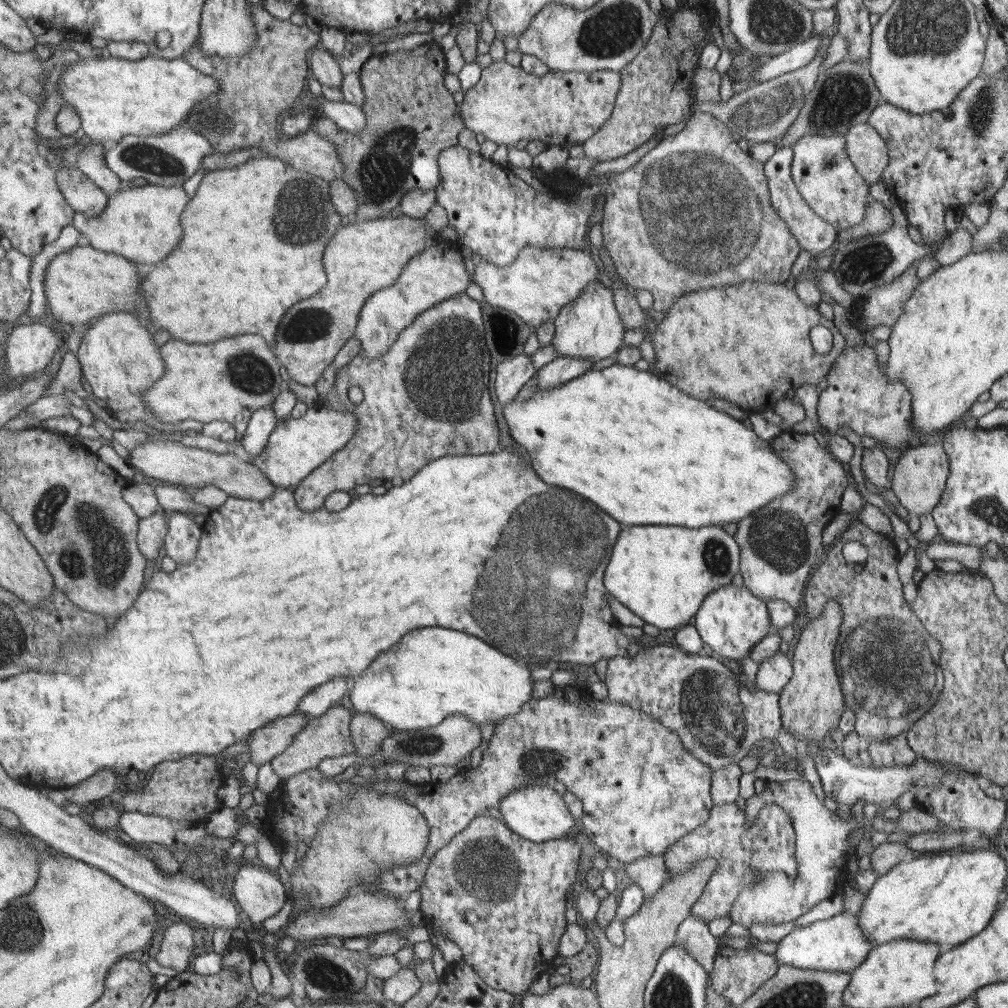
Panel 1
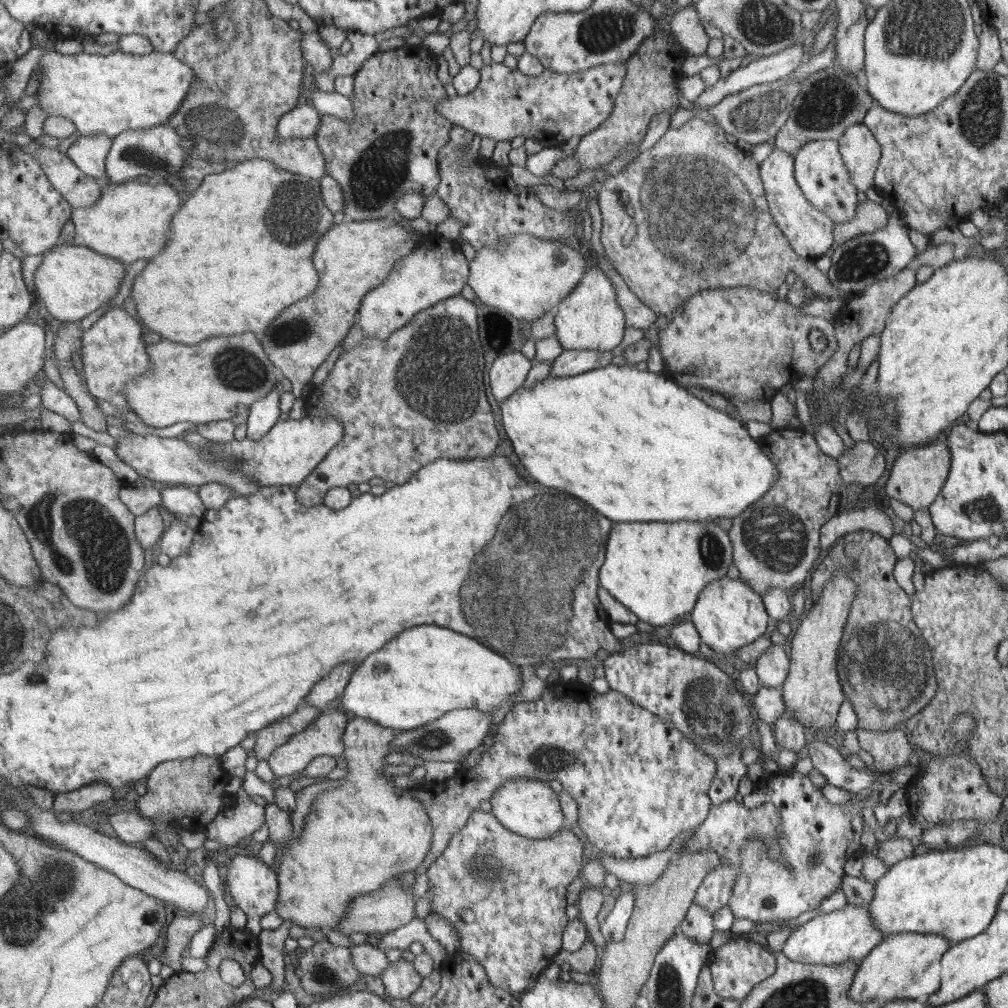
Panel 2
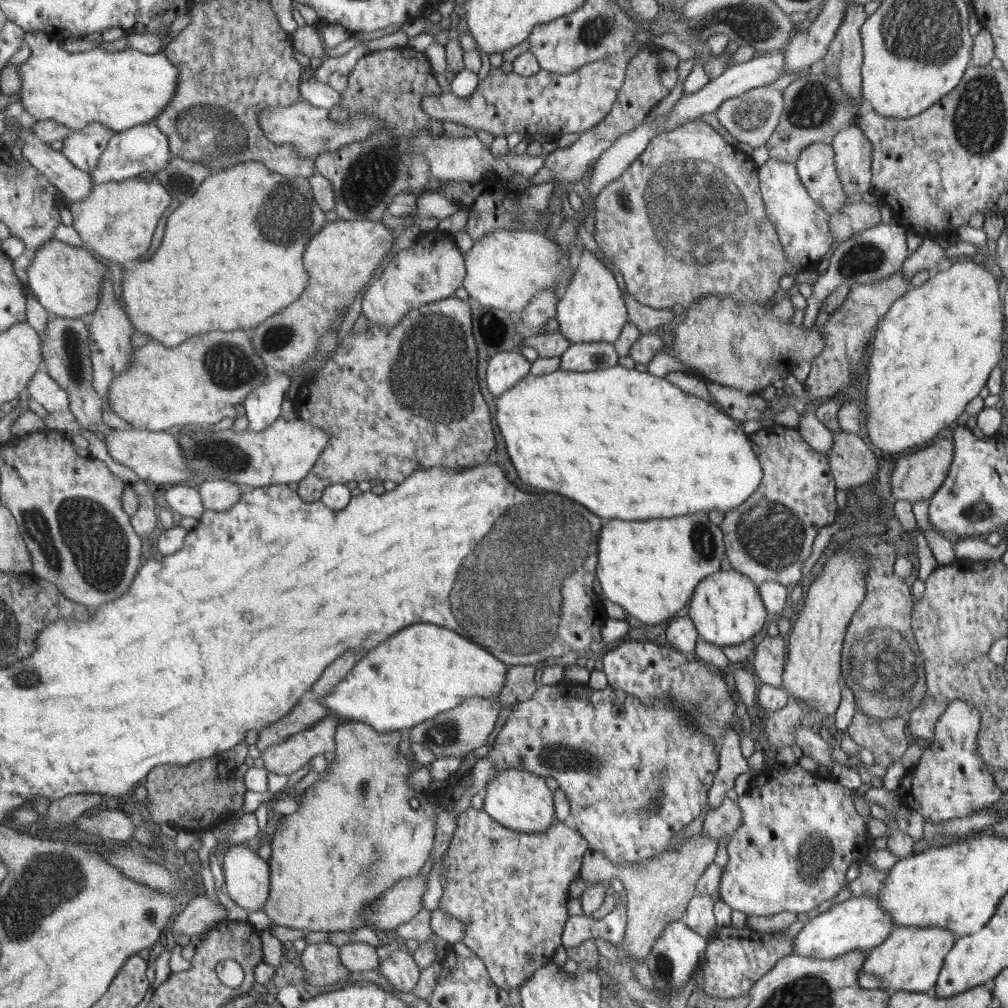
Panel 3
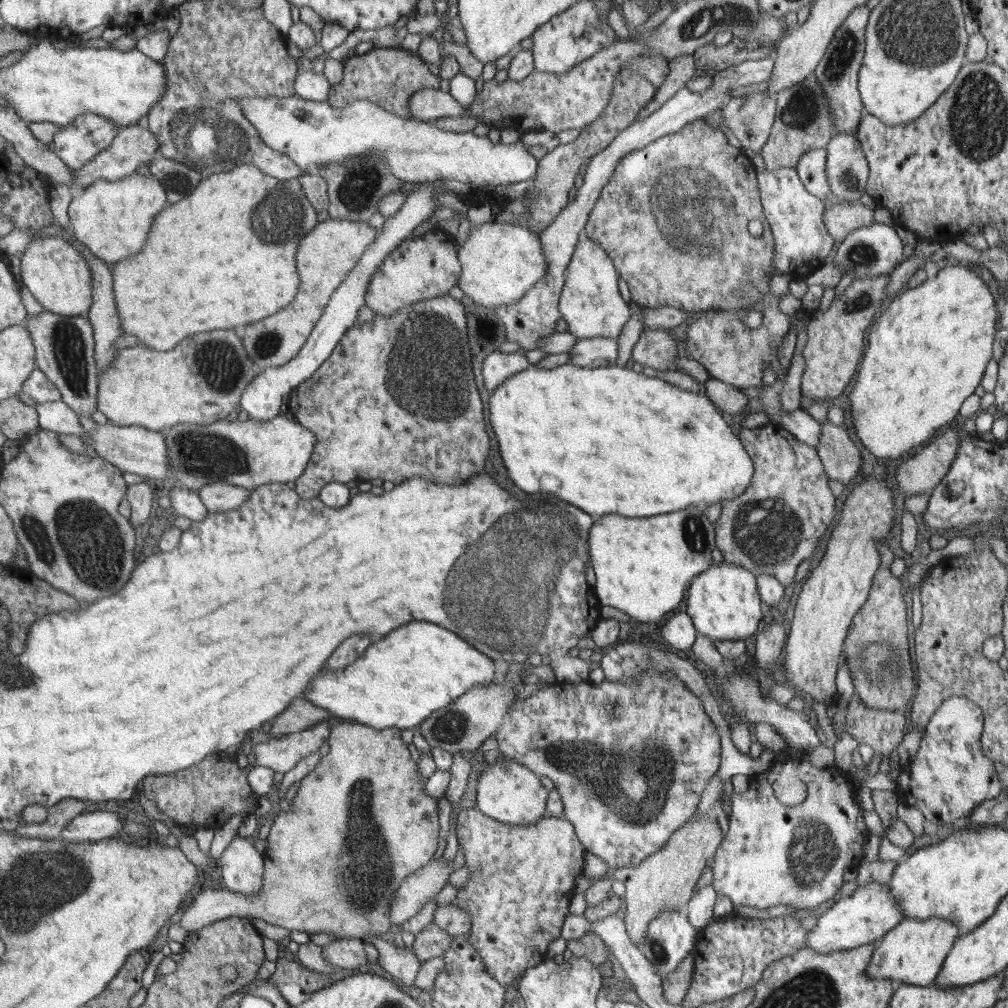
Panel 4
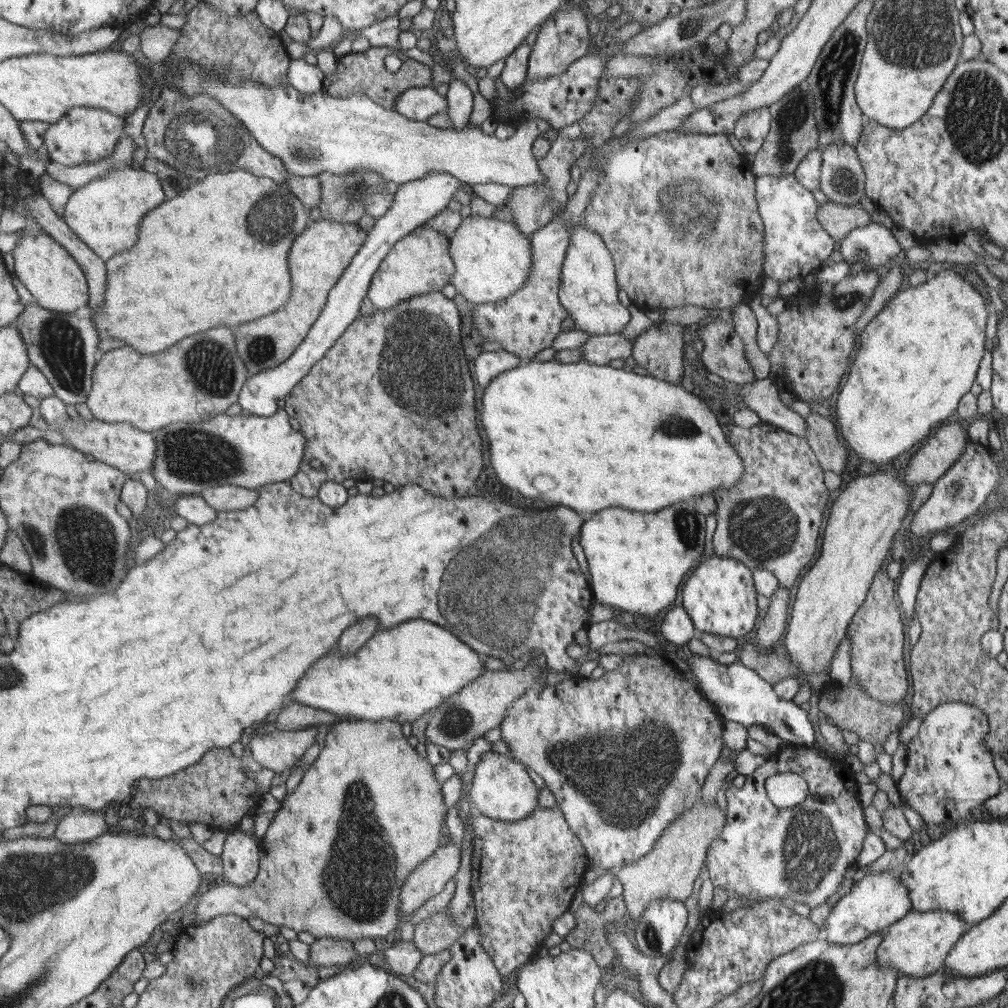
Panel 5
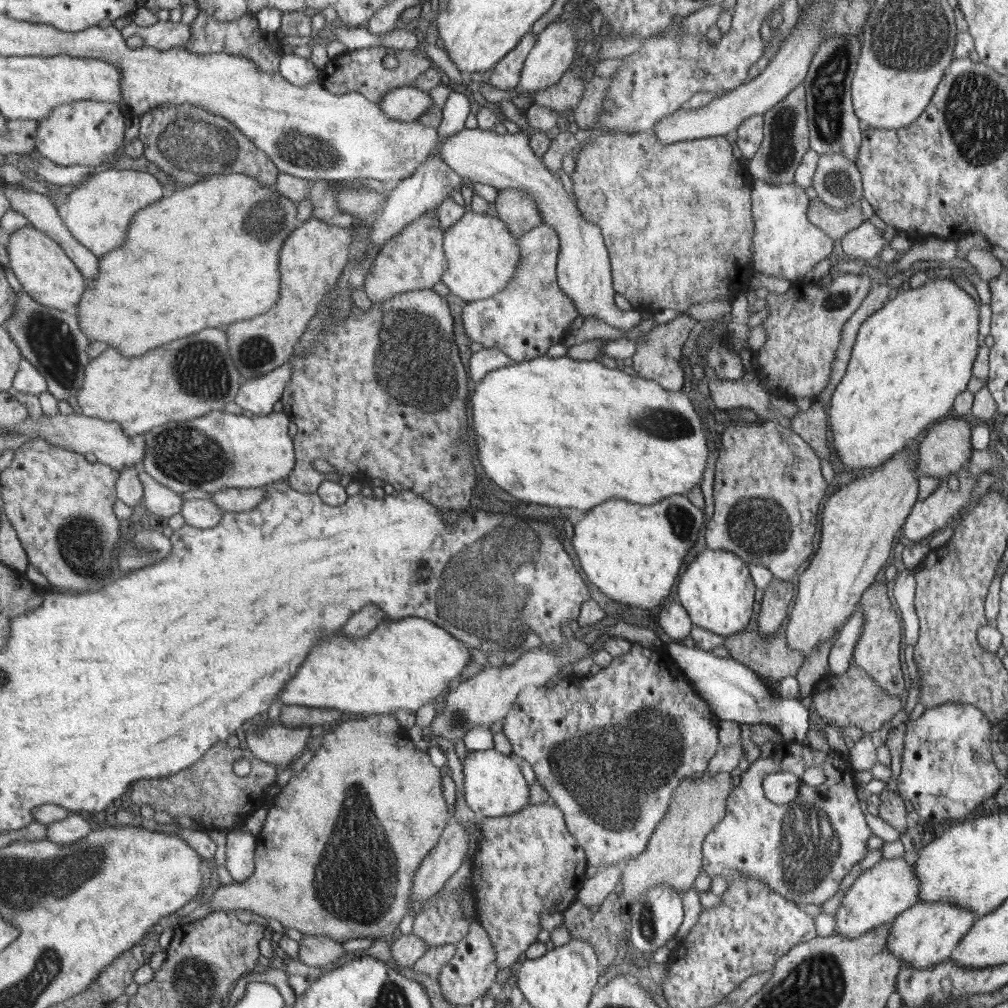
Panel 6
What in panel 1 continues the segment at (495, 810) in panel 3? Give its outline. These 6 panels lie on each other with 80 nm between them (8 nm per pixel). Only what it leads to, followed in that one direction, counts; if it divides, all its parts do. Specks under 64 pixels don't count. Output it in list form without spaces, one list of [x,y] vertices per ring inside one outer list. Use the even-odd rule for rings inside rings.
[[[529,785],[517,788],[501,800],[498,809],[502,813],[502,818],[506,821],[506,824],[515,833],[526,837],[526,840],[541,843],[547,840],[565,838],[574,832],[573,828],[576,820],[566,806],[564,797],[560,796],[552,786]]]

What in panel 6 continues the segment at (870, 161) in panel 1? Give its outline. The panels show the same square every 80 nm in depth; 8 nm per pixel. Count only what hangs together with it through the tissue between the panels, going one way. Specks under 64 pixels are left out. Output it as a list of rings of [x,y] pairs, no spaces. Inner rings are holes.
[[[843,152],[819,155],[812,188],[822,202],[838,210],[858,205],[863,198],[862,176]]]

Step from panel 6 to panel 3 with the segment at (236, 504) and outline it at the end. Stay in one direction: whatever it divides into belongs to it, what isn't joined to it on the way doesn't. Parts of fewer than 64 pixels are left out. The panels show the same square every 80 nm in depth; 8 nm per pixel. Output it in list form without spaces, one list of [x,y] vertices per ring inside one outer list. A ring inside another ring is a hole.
[[[226,479],[204,480],[198,486],[202,505],[220,513],[235,505],[245,489]]]

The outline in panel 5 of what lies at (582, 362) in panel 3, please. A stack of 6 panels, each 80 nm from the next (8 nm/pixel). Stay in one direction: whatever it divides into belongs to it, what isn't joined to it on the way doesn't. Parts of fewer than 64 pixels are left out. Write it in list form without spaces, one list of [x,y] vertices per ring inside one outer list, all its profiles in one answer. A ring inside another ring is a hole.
[[[621,334],[594,335],[581,344],[581,358],[590,364],[608,365],[617,358],[628,358],[629,344]]]

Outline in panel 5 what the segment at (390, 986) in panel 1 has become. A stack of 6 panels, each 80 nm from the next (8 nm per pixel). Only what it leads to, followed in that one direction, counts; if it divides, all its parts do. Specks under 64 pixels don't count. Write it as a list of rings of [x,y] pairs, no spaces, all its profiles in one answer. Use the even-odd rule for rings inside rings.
[[[403,940],[396,941],[383,954],[392,972],[398,976],[412,975],[424,957],[414,941]]]

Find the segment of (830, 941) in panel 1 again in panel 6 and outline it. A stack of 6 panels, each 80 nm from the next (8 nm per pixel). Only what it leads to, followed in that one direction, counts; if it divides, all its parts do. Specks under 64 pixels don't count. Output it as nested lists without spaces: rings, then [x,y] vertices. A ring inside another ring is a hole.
[[[904,854],[898,857],[889,858],[888,860],[881,859],[879,862],[874,864],[873,868],[861,873],[855,882],[844,894],[841,905],[835,914],[836,930],[838,930],[841,936],[846,938],[858,938],[860,935],[882,926],[883,924],[892,923],[895,918],[902,914],[907,908],[914,906],[919,900],[919,882],[916,878],[914,864],[908,863],[904,859]]]

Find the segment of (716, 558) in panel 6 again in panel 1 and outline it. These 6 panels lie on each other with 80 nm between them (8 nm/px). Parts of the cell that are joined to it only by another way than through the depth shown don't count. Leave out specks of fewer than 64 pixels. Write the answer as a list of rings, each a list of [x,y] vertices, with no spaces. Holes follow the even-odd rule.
[[[733,584],[720,586],[720,588],[714,590],[714,592],[710,593],[710,595],[702,601],[700,609],[698,609],[696,617],[694,617],[693,626],[696,628],[696,631],[699,632],[703,643],[708,644],[713,650],[714,655],[721,659],[727,658],[737,662],[746,660],[748,655],[750,655],[750,651],[760,643],[760,640],[773,630],[767,610],[767,603],[764,603],[762,600],[752,595],[744,586],[738,588],[738,586]]]

